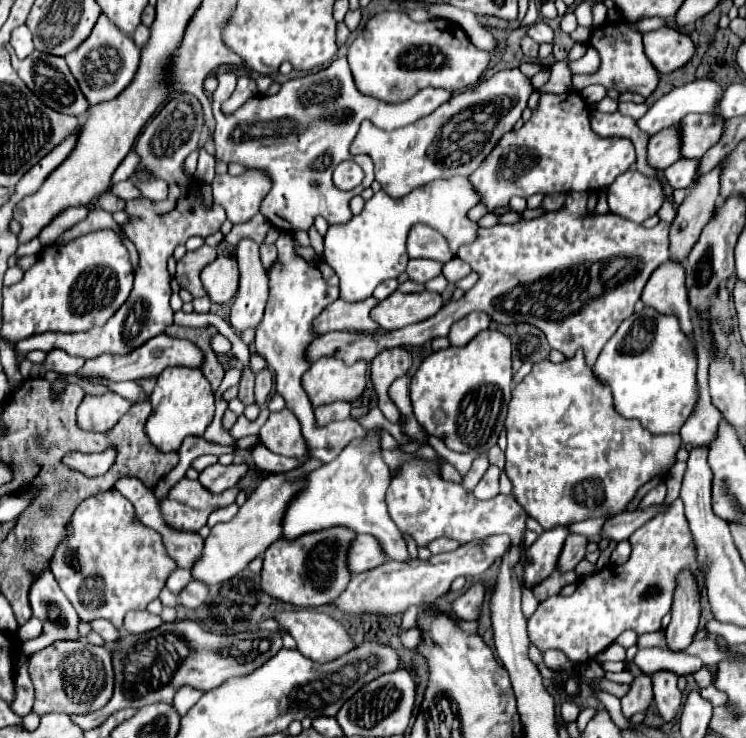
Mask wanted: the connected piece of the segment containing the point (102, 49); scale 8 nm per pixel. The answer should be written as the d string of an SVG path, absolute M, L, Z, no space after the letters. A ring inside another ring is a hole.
M100 17L90 37L76 49L76 53L66 55L66 63L88 103L98 105L116 99L132 83L140 63L140 49L108 17Z

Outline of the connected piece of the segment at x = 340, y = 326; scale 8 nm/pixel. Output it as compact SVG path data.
M374 297L358 303L346 303L338 299L316 317L314 327L320 335L328 331L376 331L378 323L370 317L374 305L378 305L378 299Z

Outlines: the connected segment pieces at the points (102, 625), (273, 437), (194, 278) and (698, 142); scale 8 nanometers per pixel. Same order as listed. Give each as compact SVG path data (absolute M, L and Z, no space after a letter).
M92 621L92 627L96 633L104 637L106 643L118 643L124 637L124 633L118 627L114 627L110 621Z
M286 407L268 415L260 429L260 441L278 455L296 459L306 457L306 441L302 441L298 419Z
M202 245L200 249L196 249L194 253L186 253L182 257L182 261L178 261L176 265L176 281L182 289L190 291L194 297L204 297L206 289L202 287L200 281L200 271L210 265L216 259L216 249Z
M694 113L682 117L676 123L680 133L680 157L702 159L704 153L718 143L718 137L722 135L722 123L722 119L710 121L710 117Z

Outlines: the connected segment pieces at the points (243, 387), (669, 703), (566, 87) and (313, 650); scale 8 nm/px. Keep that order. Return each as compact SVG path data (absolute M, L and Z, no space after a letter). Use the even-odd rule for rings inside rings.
M248 367L242 369L242 381L240 381L240 395L238 397L242 399L244 405L256 403L254 401L254 373Z
M656 671L652 675L654 697L664 721L674 721L682 709L682 693L678 691L678 677L670 671Z
M568 59L564 61L556 61L552 67L550 67L550 79L548 83L540 89L540 93L564 93L564 91L570 91L572 85L570 85L570 69L568 69Z
M282 611L282 613L278 613L276 621L290 631L290 635L298 643L298 651L304 653L306 657L310 657L312 661L328 663L328 661L334 661L334 659L338 659L344 653L354 649L354 641L348 635L348 631L344 629L344 625L340 621L336 621L334 617L326 615L326 613L316 613L316 611Z

